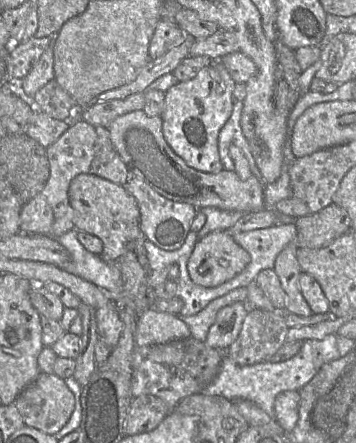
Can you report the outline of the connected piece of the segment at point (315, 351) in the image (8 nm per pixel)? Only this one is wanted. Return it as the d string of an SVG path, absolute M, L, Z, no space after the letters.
M330 334L323 339L306 340L301 350L292 358L278 363L267 360L249 366L233 362L226 354L215 379L202 391L205 395L222 396L228 400L249 400L258 405L270 417L275 418L274 403L278 394L284 391L299 391L326 363L340 357L337 334Z

